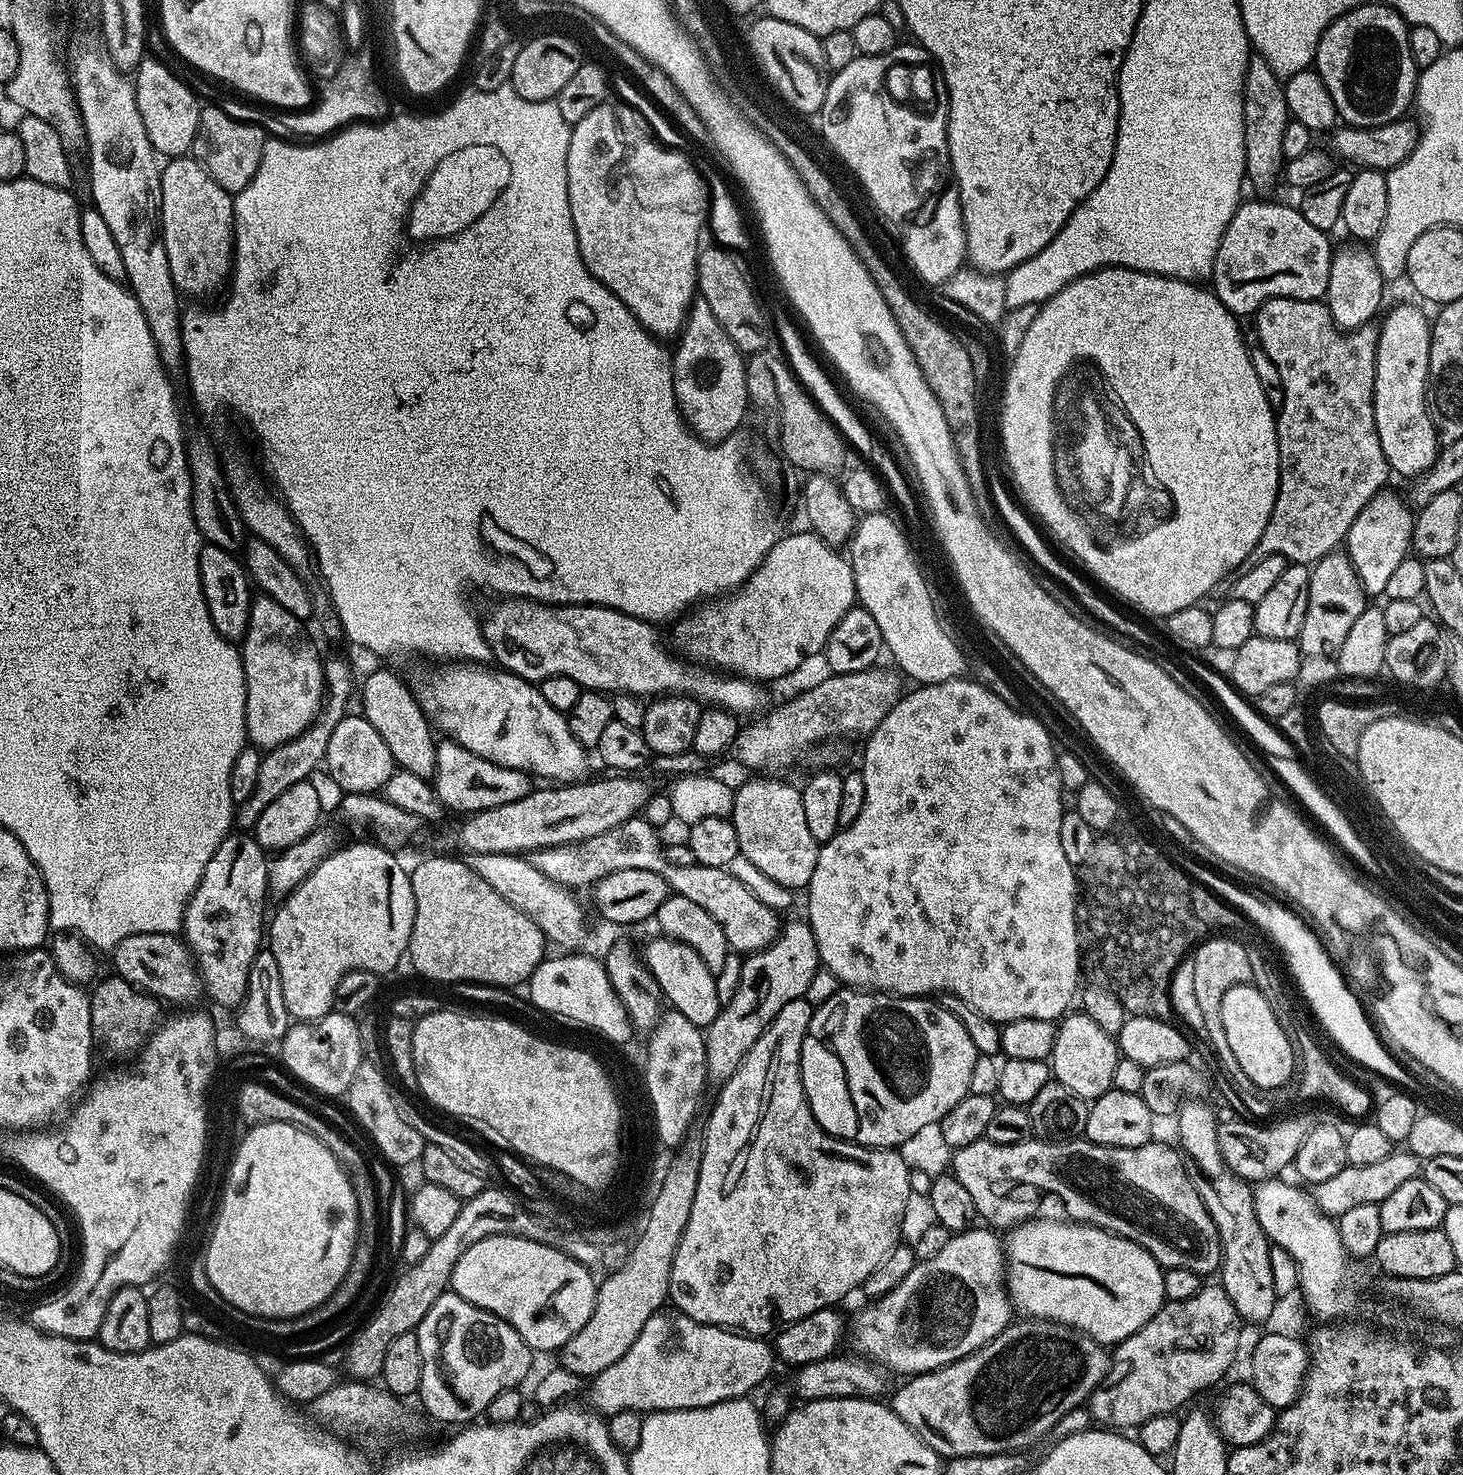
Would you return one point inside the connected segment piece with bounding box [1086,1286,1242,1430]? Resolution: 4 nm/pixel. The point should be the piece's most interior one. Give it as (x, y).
(1187, 1347)

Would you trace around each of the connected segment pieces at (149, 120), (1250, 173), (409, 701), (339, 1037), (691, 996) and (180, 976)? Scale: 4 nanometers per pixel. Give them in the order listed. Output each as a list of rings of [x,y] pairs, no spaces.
[[[144,58],[134,71],[138,114],[142,114],[142,126],[146,126],[146,138],[150,138],[152,149],[164,158],[186,156],[191,153],[202,107],[201,101],[196,101],[195,94],[174,73],[176,72],[167,64],[153,58]]]
[[[1253,55],[1248,62],[1248,73],[1244,79],[1244,133],[1246,134],[1247,179],[1256,188],[1272,188],[1282,176],[1286,163],[1282,154],[1282,137],[1290,117],[1286,106],[1284,80],[1270,70],[1262,57]]]
[[[380,668],[377,672],[372,672],[364,680],[364,685],[359,685],[358,700],[364,703],[362,715],[368,719],[370,726],[382,734],[386,741],[386,746],[390,746],[390,754],[394,758],[397,769],[410,774],[418,774],[418,778],[431,781],[436,775],[436,746],[437,737],[434,735],[434,729],[428,719],[428,715],[420,708],[420,702],[415,691],[408,689],[408,684],[396,672],[391,672],[388,668]]]
[[[330,1011],[320,1020],[293,1023],[278,1044],[280,1056],[284,1059],[283,1067],[305,1089],[313,1088],[321,1092],[324,1098],[343,1097],[350,1082],[354,1082],[354,1074],[358,1074],[358,1066],[362,1063],[360,1028],[356,1022],[346,1014]]]
[[[663,934],[657,937],[657,940],[650,941],[645,948],[642,948],[642,959],[644,965],[650,970],[650,974],[658,982],[661,997],[667,1003],[669,1000],[672,1003],[669,1005],[675,1011],[690,1018],[690,1022],[701,1026],[712,1024],[722,1007],[716,989],[715,975],[710,970],[706,970],[706,962],[702,962],[702,958],[698,958],[698,954],[690,950],[690,946],[677,940],[669,940]]]
[[[171,932],[162,934],[130,934],[130,938],[122,938],[122,942],[112,949],[110,959],[115,975],[126,982],[136,985],[150,996],[176,1006],[192,1006],[206,988],[198,961],[192,955],[192,949],[184,943],[179,935]]]

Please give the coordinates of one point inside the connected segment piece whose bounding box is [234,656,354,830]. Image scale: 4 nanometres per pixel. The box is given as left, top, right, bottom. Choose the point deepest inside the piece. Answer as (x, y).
(284, 766)

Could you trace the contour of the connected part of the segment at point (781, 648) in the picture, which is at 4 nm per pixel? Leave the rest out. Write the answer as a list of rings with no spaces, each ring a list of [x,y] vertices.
[[[805,530],[805,532],[792,532],[789,536],[788,533],[781,535],[776,545],[764,556],[763,562],[756,567],[754,574],[739,590],[701,603],[695,610],[689,611],[683,618],[675,621],[674,627],[676,627],[677,644],[675,647],[679,649],[689,661],[695,662],[701,666],[707,666],[713,670],[719,670],[724,674],[743,676],[745,680],[751,680],[753,682],[780,680],[783,676],[790,675],[795,668],[802,667],[811,656],[819,657],[821,653],[823,653],[826,642],[834,630],[834,626],[838,626],[838,622],[842,622],[842,618],[845,614],[857,603],[852,565],[845,557],[843,560],[836,552],[839,551],[837,551],[833,545],[827,544],[822,537],[817,536],[816,533],[811,530]]]

